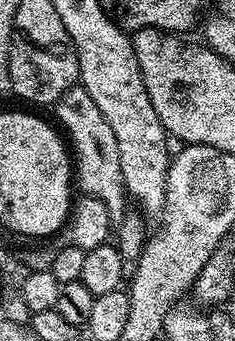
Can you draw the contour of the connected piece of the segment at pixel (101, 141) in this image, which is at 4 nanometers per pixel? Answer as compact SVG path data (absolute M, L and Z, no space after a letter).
M81 86L69 88L58 99L58 103L53 105L52 112L58 115L57 123L64 132L66 127L65 135L68 137L69 151L72 153L72 176L76 181L77 191L84 196L100 198L100 202L108 206L111 221L121 220L128 208L128 193L124 186L124 178L120 174L120 150L116 146L116 134L112 134L104 114L100 114L88 90Z

